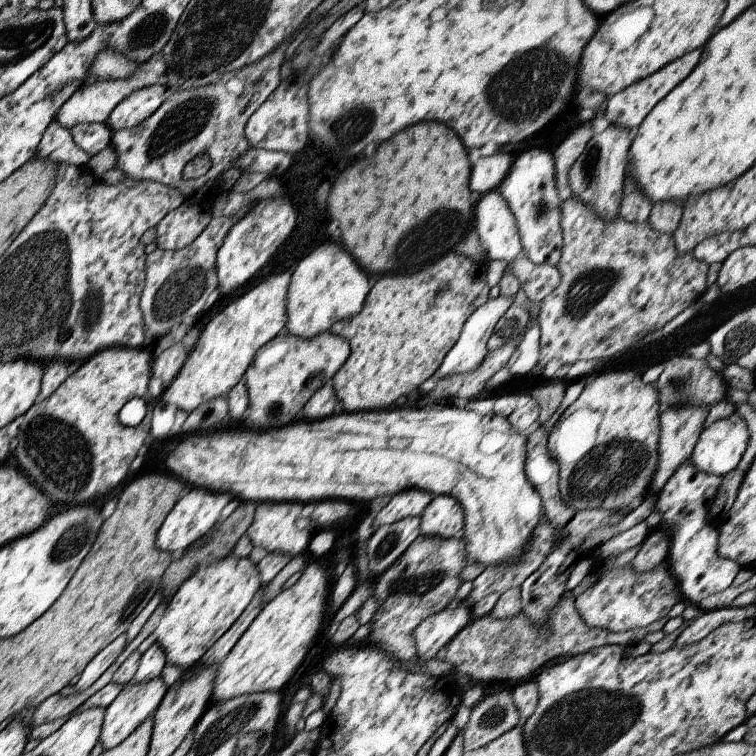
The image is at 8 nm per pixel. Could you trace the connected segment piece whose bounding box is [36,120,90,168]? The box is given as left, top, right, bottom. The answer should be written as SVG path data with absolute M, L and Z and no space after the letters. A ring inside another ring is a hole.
M55 120L47 126L37 150L38 157L81 168L87 167L90 157L74 142L71 132Z

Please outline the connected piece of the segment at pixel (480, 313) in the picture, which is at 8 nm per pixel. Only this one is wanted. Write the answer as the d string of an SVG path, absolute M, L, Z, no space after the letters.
M499 295L479 306L464 323L458 342L448 351L435 374L436 379L474 370L489 351L487 342L499 318L512 306L514 297Z

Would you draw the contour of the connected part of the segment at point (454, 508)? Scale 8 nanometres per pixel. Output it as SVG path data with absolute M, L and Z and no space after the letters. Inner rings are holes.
M450 495L434 496L420 517L421 534L427 537L460 536L465 525L463 506Z

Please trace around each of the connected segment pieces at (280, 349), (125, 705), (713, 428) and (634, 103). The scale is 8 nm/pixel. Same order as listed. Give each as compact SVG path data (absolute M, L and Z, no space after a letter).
M329 330L309 339L303 339L283 331L280 332L257 350L251 365L243 374L249 392L249 407L242 419L243 426L248 424L248 428L266 429L266 426L278 428L297 419L296 414L301 408L304 408L309 398L322 386L330 383L332 377L342 368L342 365L350 356L350 351L349 342L344 337L332 334Z
M160 676L144 682L140 681L125 685L118 693L118 696L105 708L103 725L99 736L99 741L103 744L104 750L114 748L117 744L126 740L141 725L142 721L154 714L166 691L167 686Z
M735 410L731 416L718 419L704 428L690 460L699 471L723 477L737 468L749 438L748 424Z
M701 48L690 51L688 54L673 60L669 65L663 66L660 70L654 72L654 74L639 80L637 83L632 83L630 86L627 86L626 89L617 92L614 96L608 98L604 117L612 124L616 123L635 131L654 106L675 86L678 86L680 80L688 78L688 74L690 74L690 72L694 70L694 66L698 64L700 56L702 56Z

